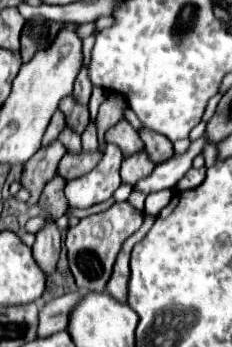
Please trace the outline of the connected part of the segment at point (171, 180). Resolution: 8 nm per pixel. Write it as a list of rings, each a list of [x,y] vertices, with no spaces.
[[[206,135],[192,141],[186,153],[180,153],[180,155],[174,153],[172,159],[158,163],[156,169],[152,171],[152,175],[148,175],[148,179],[142,179],[136,183],[136,189],[144,191],[144,193],[152,193],[152,191],[160,191],[160,189],[172,189],[192,169],[192,161],[196,155],[202,153],[204,145],[208,145]]]

